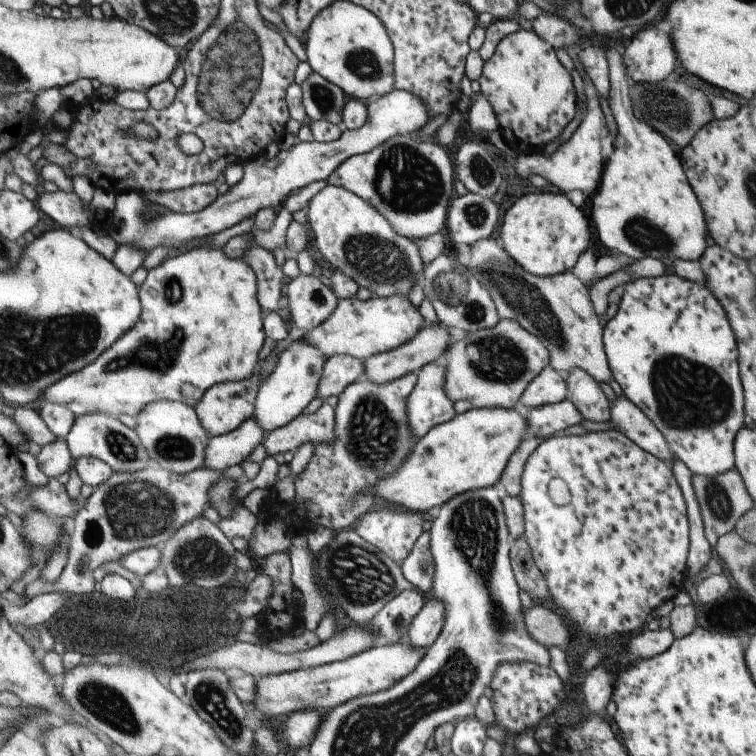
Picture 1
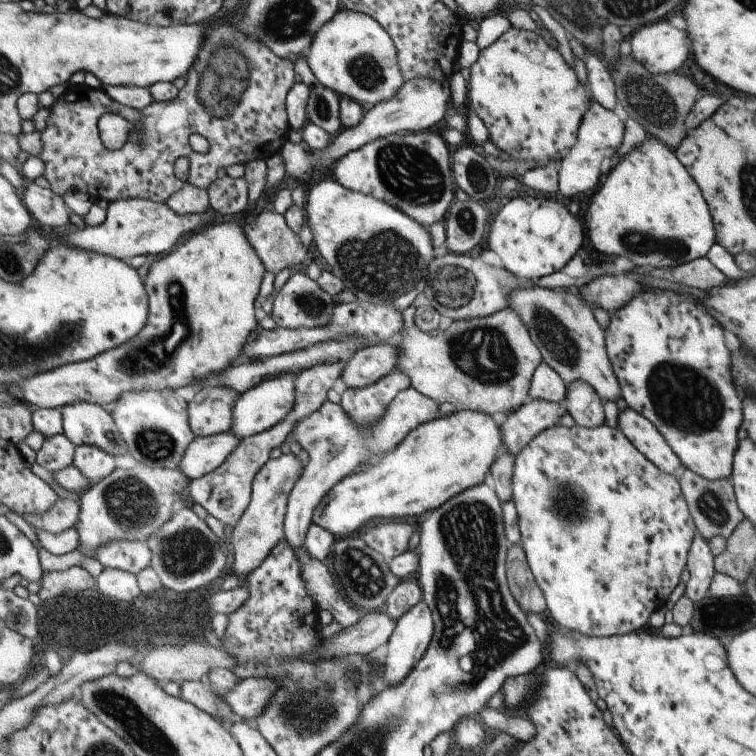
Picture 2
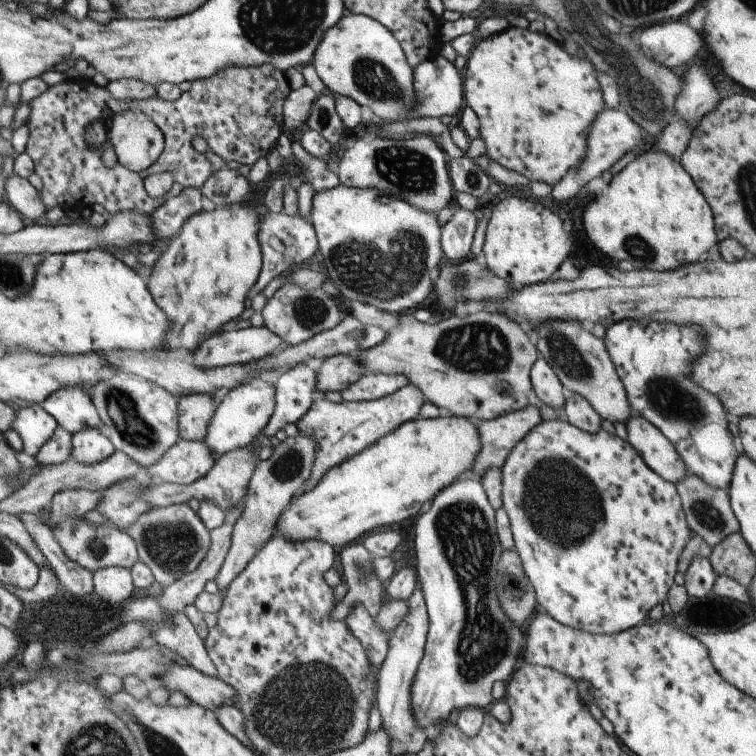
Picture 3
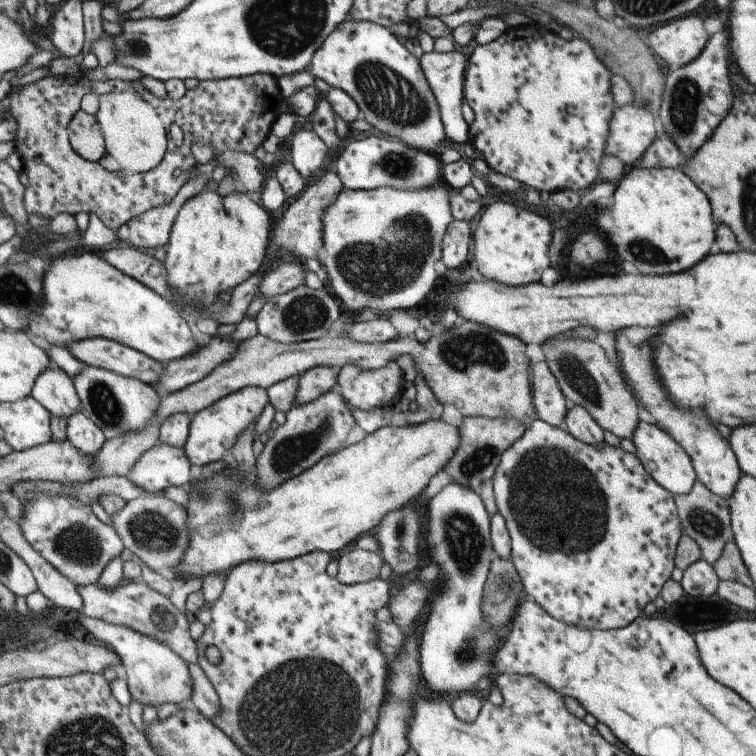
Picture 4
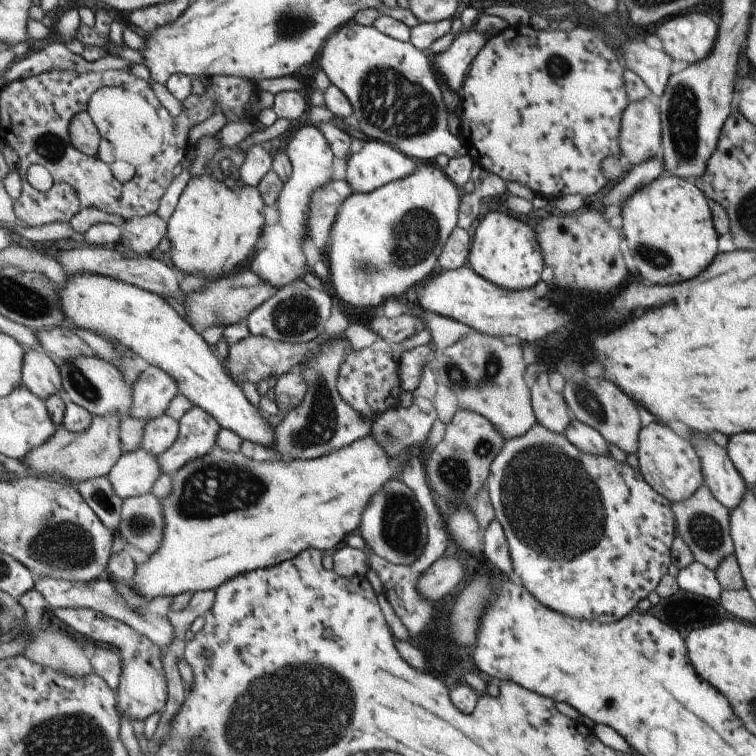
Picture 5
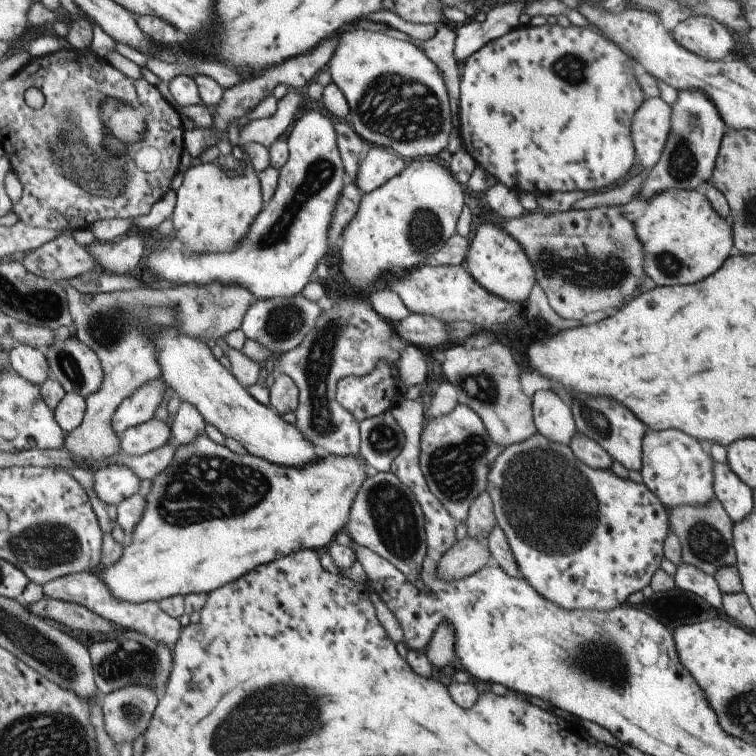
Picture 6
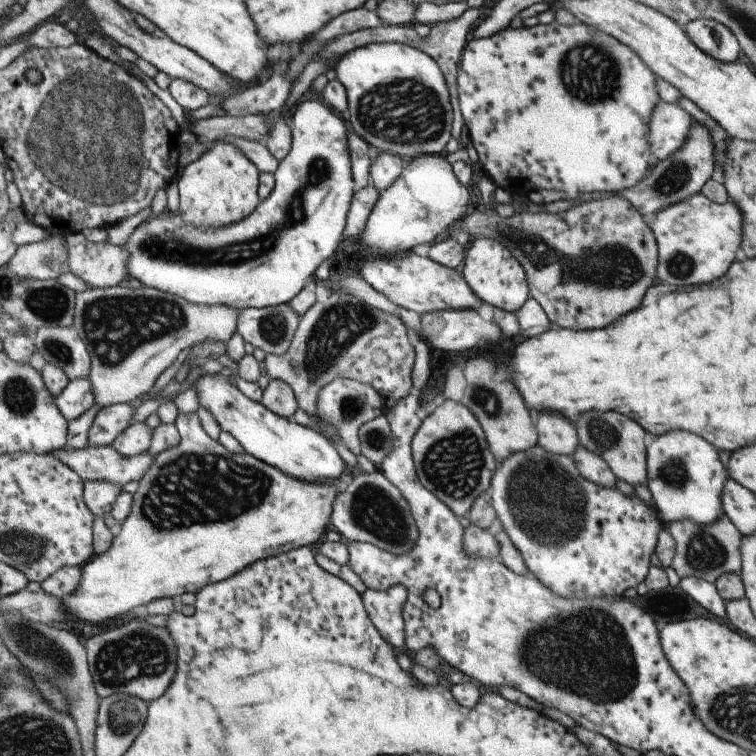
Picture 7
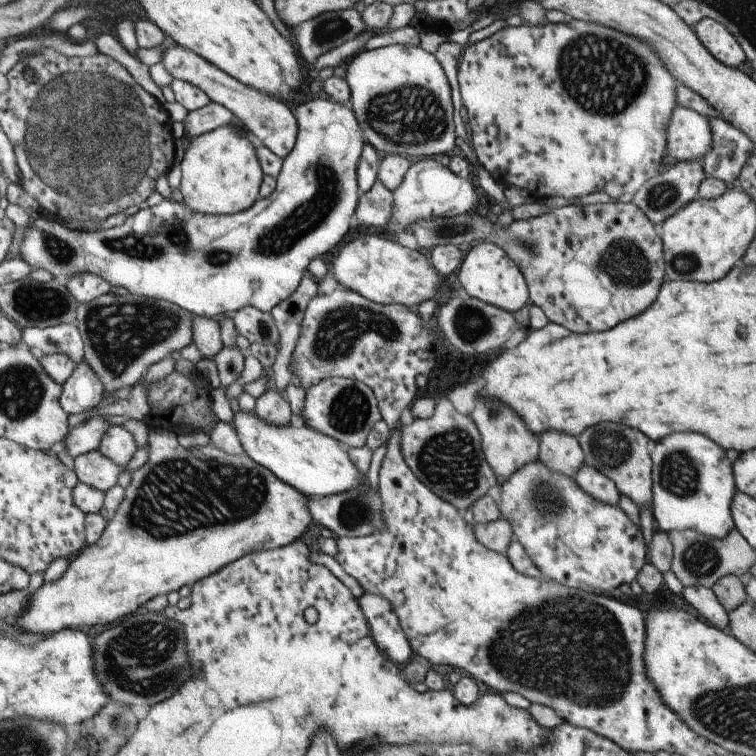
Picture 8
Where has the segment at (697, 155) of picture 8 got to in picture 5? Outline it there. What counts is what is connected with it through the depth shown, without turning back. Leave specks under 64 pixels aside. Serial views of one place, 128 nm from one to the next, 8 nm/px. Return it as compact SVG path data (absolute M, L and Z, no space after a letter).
M646 99L629 102L619 123L619 152L626 164L639 164L662 151L661 108Z

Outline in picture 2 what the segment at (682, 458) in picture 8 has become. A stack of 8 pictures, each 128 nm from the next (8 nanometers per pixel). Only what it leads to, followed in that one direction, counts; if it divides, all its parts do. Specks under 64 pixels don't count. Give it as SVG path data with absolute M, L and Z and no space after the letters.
M626 407L619 412L618 428L639 454L643 454L665 474L676 475L682 469L682 463L674 454L673 448L662 438L661 432L654 427L654 424L642 415Z

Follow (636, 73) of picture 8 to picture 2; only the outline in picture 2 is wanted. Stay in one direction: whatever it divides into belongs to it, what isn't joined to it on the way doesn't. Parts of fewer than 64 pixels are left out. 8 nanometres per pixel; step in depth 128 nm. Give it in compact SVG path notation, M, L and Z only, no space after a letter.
M512 27L493 46L480 50L479 60L470 73L467 85L470 105L485 122L489 141L511 158L518 161L532 160L537 167L545 166L551 160L559 160L562 164L571 146L577 144L578 130L594 98L587 96L590 85L579 82L575 70L565 62L555 46L535 32Z

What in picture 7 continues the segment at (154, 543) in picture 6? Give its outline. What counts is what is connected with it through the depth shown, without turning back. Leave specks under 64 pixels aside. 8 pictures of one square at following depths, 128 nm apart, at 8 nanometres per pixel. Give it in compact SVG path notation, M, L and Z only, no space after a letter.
M198 413L181 418L179 424L185 424L189 432L185 432L185 438L177 448L155 456L152 467L134 492L131 514L115 529L113 546L82 566L80 587L61 599L70 618L97 624L119 616L128 618L133 608L163 597L197 594L206 586L226 581L256 562L265 561L265 558L319 542L319 538L330 529L329 524L333 524L332 515L340 490L346 486L353 472L342 474L334 481L307 482L252 454L227 450L221 441L207 434Z

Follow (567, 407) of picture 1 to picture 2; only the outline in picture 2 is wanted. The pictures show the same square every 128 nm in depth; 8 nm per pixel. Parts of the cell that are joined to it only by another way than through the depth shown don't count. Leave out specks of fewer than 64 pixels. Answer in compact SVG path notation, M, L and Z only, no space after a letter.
M535 399L521 406L501 424L504 452L509 450L513 456L519 455L519 452L527 448L527 444L543 430L551 426L560 426L559 422L565 414L569 414L565 401L553 403L544 399Z

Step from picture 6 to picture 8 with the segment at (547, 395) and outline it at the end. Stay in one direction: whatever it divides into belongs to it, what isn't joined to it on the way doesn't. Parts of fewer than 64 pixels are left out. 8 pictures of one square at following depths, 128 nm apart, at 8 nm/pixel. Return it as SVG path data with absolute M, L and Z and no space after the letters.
M555 430L542 432L540 436L540 460L552 472L557 471L575 478L576 472L586 462L586 454L580 445L580 440Z

